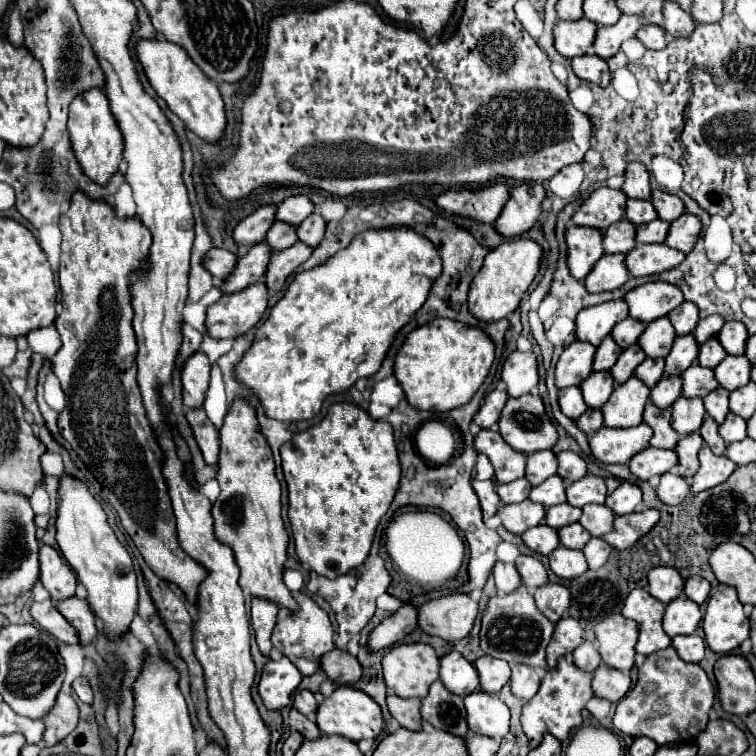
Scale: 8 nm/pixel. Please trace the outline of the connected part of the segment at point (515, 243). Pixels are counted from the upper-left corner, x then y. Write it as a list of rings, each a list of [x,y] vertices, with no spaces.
[[[527,238],[503,242],[501,246],[491,250],[485,256],[485,264],[481,266],[481,270],[471,282],[469,302],[467,302],[469,312],[481,322],[497,322],[507,318],[519,306],[523,294],[527,292],[535,274],[539,272],[541,254],[543,254],[541,246]]]

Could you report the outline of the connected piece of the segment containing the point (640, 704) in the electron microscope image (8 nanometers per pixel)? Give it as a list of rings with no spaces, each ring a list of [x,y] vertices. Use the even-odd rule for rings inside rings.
[[[673,646],[659,650],[645,658],[639,668],[639,680],[633,690],[619,700],[613,724],[623,734],[633,738],[647,736],[659,746],[671,742],[693,742],[699,732],[707,726],[707,714],[713,706],[715,690],[699,664],[689,664],[681,660]]]

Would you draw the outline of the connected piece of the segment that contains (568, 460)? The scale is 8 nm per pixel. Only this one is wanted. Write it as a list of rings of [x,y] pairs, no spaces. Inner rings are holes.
[[[559,452],[557,462],[559,462],[557,476],[561,476],[565,484],[571,484],[571,482],[575,482],[587,474],[587,464],[575,452]]]

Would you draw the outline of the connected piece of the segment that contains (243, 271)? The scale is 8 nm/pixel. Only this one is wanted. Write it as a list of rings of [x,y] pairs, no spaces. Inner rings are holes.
[[[265,242],[255,244],[243,258],[237,260],[235,272],[231,272],[231,276],[223,282],[221,290],[225,294],[231,294],[231,292],[239,292],[255,282],[261,282],[265,276],[269,258],[271,258],[271,250],[267,248],[267,244]]]

